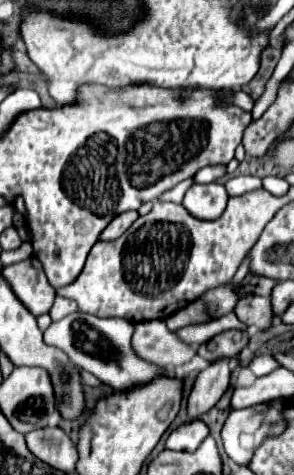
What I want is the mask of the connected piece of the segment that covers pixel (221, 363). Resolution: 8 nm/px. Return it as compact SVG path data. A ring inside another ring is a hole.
M216 360L206 370L202 370L194 382L194 388L188 396L188 420L198 420L228 390L230 384L230 360Z

